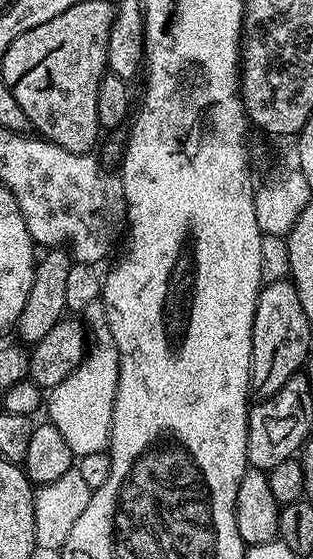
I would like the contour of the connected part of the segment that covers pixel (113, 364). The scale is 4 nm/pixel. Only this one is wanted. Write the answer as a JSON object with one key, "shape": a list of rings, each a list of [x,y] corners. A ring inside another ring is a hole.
{"shape":[[[101,324],[97,330],[97,343],[92,346],[93,343],[76,368],[47,394],[48,421],[59,428],[74,456],[105,450],[111,436],[111,416],[119,384],[119,352],[109,335],[108,325]]]}

